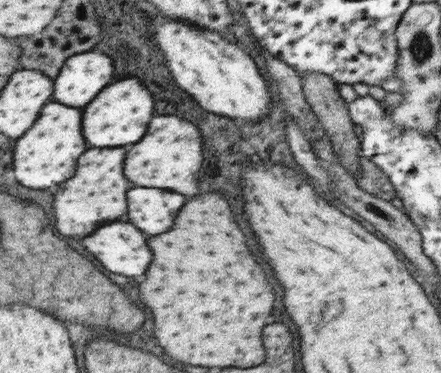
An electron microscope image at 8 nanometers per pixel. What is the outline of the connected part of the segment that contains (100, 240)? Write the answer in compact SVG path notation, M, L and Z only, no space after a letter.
M115 222L99 228L99 232L93 232L83 240L83 246L111 272L121 276L141 276L147 272L147 268L153 262L153 254L147 246L147 238L143 232L139 232L137 226L127 222Z

